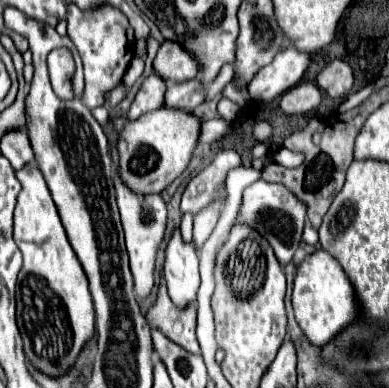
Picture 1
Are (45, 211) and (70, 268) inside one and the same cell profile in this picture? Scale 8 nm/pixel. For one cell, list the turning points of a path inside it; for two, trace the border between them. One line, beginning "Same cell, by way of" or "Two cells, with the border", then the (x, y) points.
Same cell, by way of (59, 238)

